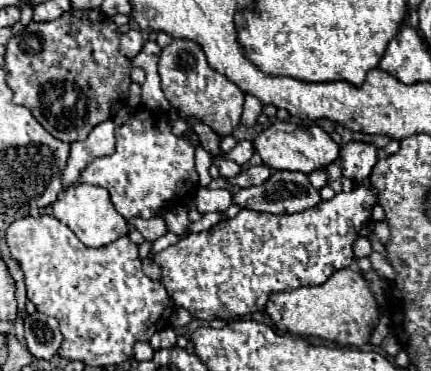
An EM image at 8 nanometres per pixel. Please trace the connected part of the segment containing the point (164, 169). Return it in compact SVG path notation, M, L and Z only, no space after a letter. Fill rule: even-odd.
M137 110L131 120L115 130L117 150L111 156L95 158L79 176L79 182L103 186L111 194L111 202L115 210L123 218L151 218L157 212L183 204L187 198L195 194L199 186L199 178L193 162L193 148L197 144L197 136L187 142L171 134L169 118L165 120L157 110Z

